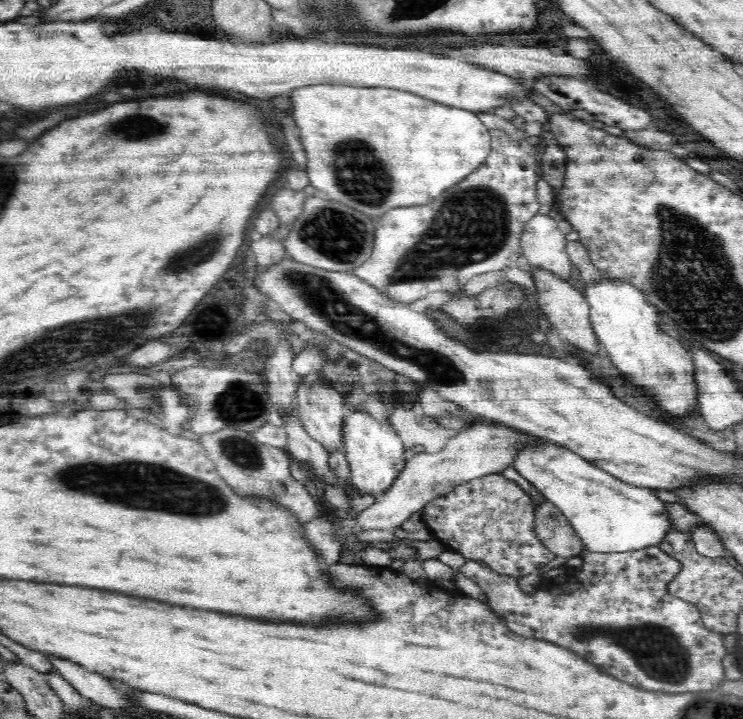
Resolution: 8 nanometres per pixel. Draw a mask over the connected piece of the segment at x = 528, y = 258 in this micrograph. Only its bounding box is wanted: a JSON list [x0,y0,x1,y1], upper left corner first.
[521,213,572,280]

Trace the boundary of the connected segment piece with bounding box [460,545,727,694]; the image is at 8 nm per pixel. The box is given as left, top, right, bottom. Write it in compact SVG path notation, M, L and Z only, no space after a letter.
M650 546L641 550L634 550L620 553L595 553L589 551L582 551L579 555L583 560L581 569L574 570L573 574L580 574L580 590L574 590L574 592L558 592L558 594L552 594L552 592L546 592L546 590L539 590L536 594L526 594L520 591L518 587L518 581L513 576L501 575L494 572L488 567L482 567L478 561L466 560L460 568L460 573L473 580L476 585L481 589L482 594L486 595L486 603L502 618L504 618L507 628L510 631L515 632L518 636L523 636L526 639L538 639L547 640L552 644L557 644L562 648L566 648L572 652L575 652L578 656L581 656L586 662L593 664L594 667L599 667L599 671L603 672L612 679L619 680L619 682L630 684L634 688L642 688L647 692L667 692L667 694L683 694L688 692L706 692L715 691L716 688L721 687L722 682L727 680L724 668L722 667L722 658L726 656L726 648L722 643L723 635L717 632L712 632L704 626L701 619L700 611L696 605L690 602L684 602L680 597L674 597L668 593L667 584L670 584L670 580L678 574L678 568L681 568L674 558L666 555L659 550L659 546Z

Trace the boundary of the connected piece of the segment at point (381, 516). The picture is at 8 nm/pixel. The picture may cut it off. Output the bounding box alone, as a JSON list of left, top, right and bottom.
[336,423,538,544]

